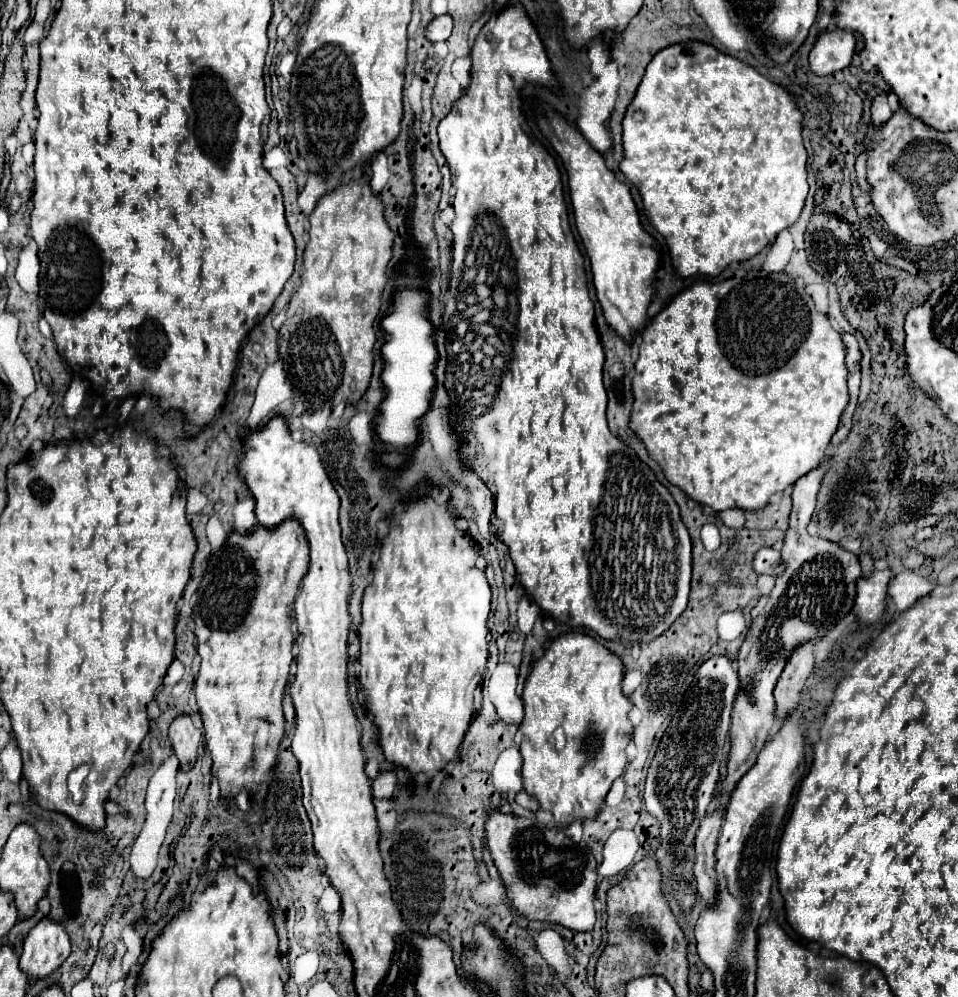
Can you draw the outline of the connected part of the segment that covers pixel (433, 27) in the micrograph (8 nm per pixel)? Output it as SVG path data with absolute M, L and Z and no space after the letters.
M444 14L444 16L434 18L434 20L426 26L424 36L434 44L434 42L444 42L444 40L448 40L450 32L452 32L452 18L450 18L448 14Z

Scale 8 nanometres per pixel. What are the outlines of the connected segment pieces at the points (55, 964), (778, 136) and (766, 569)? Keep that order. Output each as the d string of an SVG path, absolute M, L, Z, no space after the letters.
M50 918L40 920L24 940L20 968L30 980L50 976L70 956L70 940L64 926Z
M686 42L686 44L674 44L654 56L654 60L648 66L648 72L644 74L638 92L634 96L634 102L630 102L626 116L624 116L624 160L620 162L620 172L640 190L642 202L644 202L644 214L650 220L650 224L664 236L672 264L680 278L688 278L694 274L706 274L706 276L718 276L724 268L728 268L732 262L744 262L762 252L780 230L792 226L802 208L804 200L808 196L808 182L806 182L806 148L802 144L802 112L794 104L794 96L788 94L782 86L770 82L762 74L758 74L752 66L718 52L710 44L702 42Z
M760 548L754 556L754 570L756 574L782 574L782 556L774 548Z

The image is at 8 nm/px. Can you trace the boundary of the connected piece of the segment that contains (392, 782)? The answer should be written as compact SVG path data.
M382 772L372 780L372 794L374 798L392 798L396 788L396 774L394 772Z

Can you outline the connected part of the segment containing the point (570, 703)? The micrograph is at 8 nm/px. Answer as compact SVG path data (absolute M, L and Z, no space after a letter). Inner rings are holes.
M567 633L552 640L544 656L532 666L522 694L526 708L520 726L520 752L524 758L522 780L524 790L538 800L542 810L548 810L554 816L558 826L568 826L574 820L584 822L596 818L612 782L622 776L624 766L628 764L624 748L632 738L632 722L628 720L632 702L622 694L622 678L624 666L620 658L598 644L592 636L582 633ZM558 726L564 728L566 734L566 746L560 752L554 750L552 744Z

